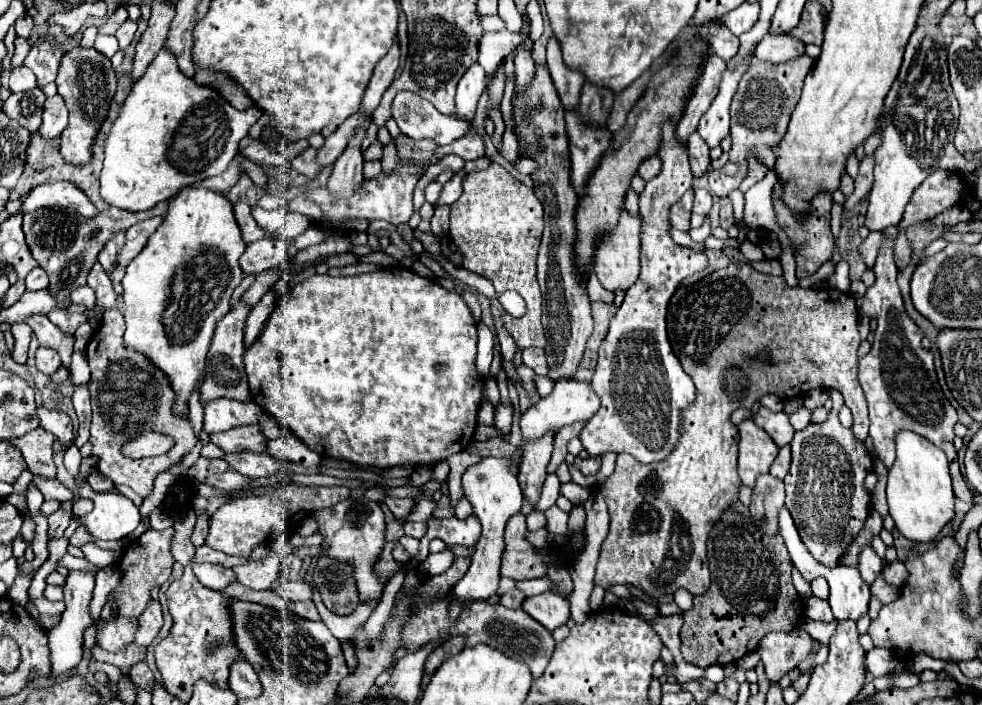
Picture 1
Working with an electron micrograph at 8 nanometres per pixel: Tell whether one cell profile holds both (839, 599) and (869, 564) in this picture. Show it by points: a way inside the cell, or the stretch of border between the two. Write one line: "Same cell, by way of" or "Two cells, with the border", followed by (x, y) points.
Two cells, with the border (857, 568), (860, 572), (860, 575), (862, 576), (862, 579), (865, 580), (865, 582), (869, 586), (872, 587)

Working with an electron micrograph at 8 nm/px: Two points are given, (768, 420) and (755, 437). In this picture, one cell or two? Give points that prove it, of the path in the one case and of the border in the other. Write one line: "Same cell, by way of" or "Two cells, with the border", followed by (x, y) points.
Two cells, with the border (751, 418), (758, 427), (761, 427), (766, 433), (770, 434), (770, 437), (779, 448)

